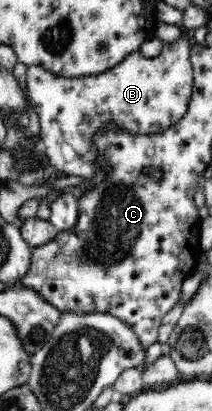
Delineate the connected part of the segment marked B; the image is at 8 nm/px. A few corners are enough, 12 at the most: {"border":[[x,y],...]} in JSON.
{"border":[[188,32],[67,79],[27,66],[50,171],[90,179],[107,121],[163,133],[188,111]]}

